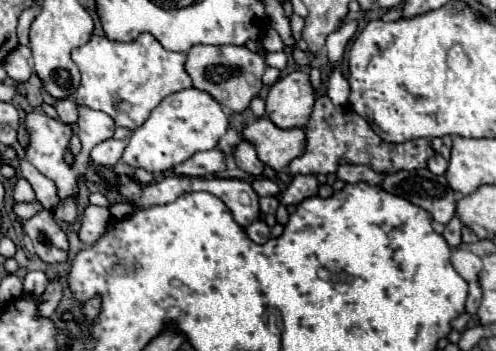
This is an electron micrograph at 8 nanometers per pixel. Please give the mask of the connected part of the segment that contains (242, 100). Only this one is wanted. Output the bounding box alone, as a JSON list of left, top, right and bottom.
[185,46,267,112]

